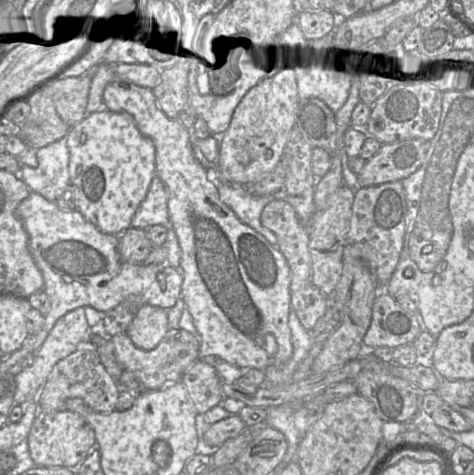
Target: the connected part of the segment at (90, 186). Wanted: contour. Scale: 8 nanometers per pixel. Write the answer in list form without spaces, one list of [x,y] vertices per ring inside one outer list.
[[[106,108],[88,113],[82,121],[69,129],[66,137],[70,155],[69,178],[74,189],[76,209],[103,233],[121,235],[131,227],[133,216],[156,175],[155,147],[152,140],[140,132],[129,114]]]

